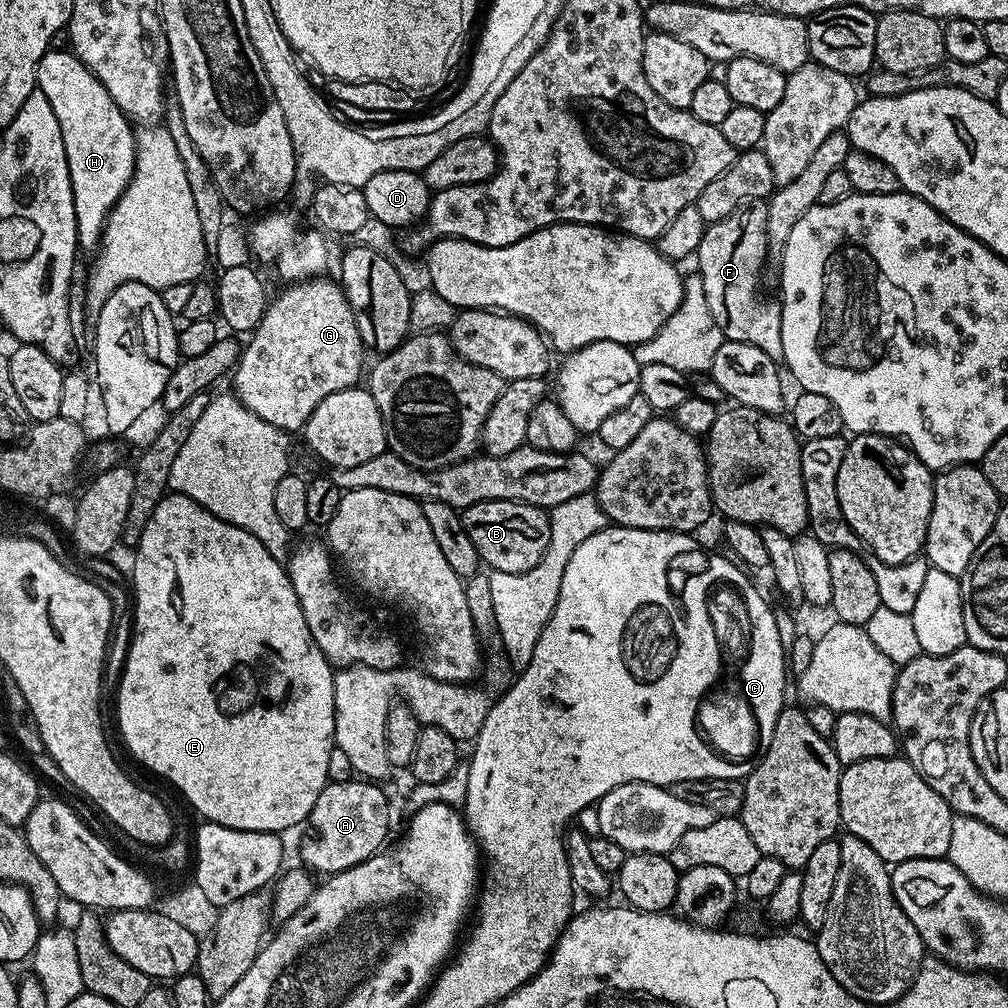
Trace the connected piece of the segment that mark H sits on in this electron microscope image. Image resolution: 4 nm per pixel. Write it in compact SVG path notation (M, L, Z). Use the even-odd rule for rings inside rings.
M50 50L38 62L36 86L39 92L46 94L54 118L58 118L58 127L62 129L62 146L66 146L66 166L70 170L70 182L74 194L74 214L76 215L76 239L79 247L89 254L95 253L100 246L100 236L104 233L104 224L112 207L132 181L136 165L136 135L133 125L120 107L110 98L106 86L70 50L56 52Z

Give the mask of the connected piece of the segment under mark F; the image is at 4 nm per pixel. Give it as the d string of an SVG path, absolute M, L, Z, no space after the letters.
M747 200L726 218L707 225L694 260L700 263L698 274L704 280L706 302L710 302L710 314L714 314L724 331L725 341L753 344L780 362L784 359L780 305L775 299L763 300L756 289L764 255L770 252L766 234L767 209L767 200Z

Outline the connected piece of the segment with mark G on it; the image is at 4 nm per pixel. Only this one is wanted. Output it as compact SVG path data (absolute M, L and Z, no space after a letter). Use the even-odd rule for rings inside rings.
M321 274L297 280L284 286L277 296L275 293L269 299L268 309L262 314L258 326L250 333L252 341L243 345L234 369L234 394L237 398L254 414L258 414L258 418L270 422L270 426L285 434L299 433L314 412L314 406L318 406L326 394L357 387L365 371L366 349L358 334L350 302L343 287L335 279L327 280L326 277Z

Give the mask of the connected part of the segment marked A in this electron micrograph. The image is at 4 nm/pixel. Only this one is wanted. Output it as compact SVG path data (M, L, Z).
M353 778L346 782L330 782L318 794L318 802L314 802L314 810L309 814L306 821L308 837L300 844L300 856L303 867L319 874L335 874L358 866L366 862L375 852L385 847L388 836L388 796L383 792L381 785L369 782L363 778Z

